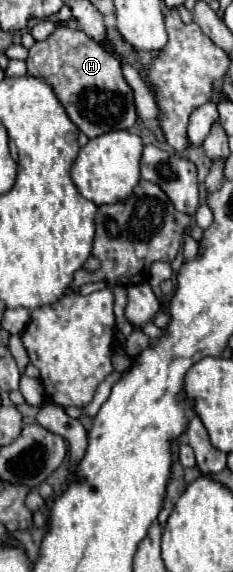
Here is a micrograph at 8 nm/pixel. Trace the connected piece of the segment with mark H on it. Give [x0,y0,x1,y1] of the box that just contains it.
[27,26,137,138]

